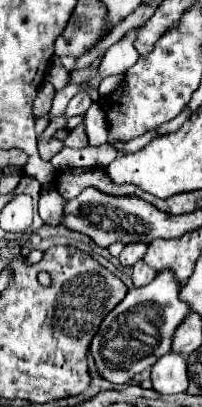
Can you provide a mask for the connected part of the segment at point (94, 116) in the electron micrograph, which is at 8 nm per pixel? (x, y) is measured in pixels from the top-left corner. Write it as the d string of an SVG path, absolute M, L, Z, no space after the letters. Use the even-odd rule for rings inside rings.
M93 103L84 115L85 131L90 146L107 143L108 128L105 113L97 103Z

